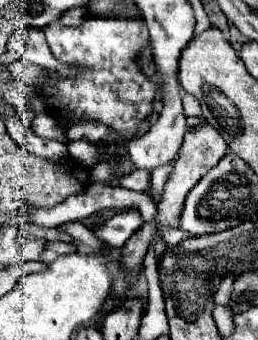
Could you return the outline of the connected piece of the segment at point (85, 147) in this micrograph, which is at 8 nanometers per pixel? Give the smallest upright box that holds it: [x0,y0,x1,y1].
[68,139,100,165]

